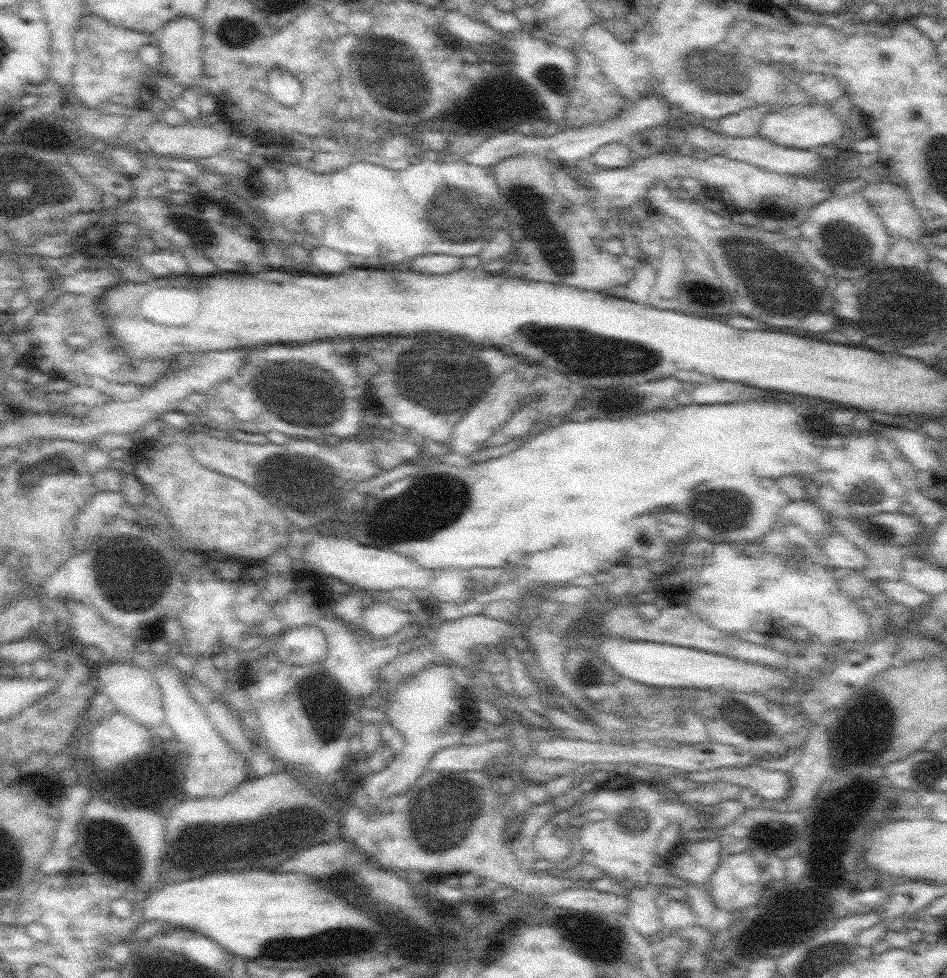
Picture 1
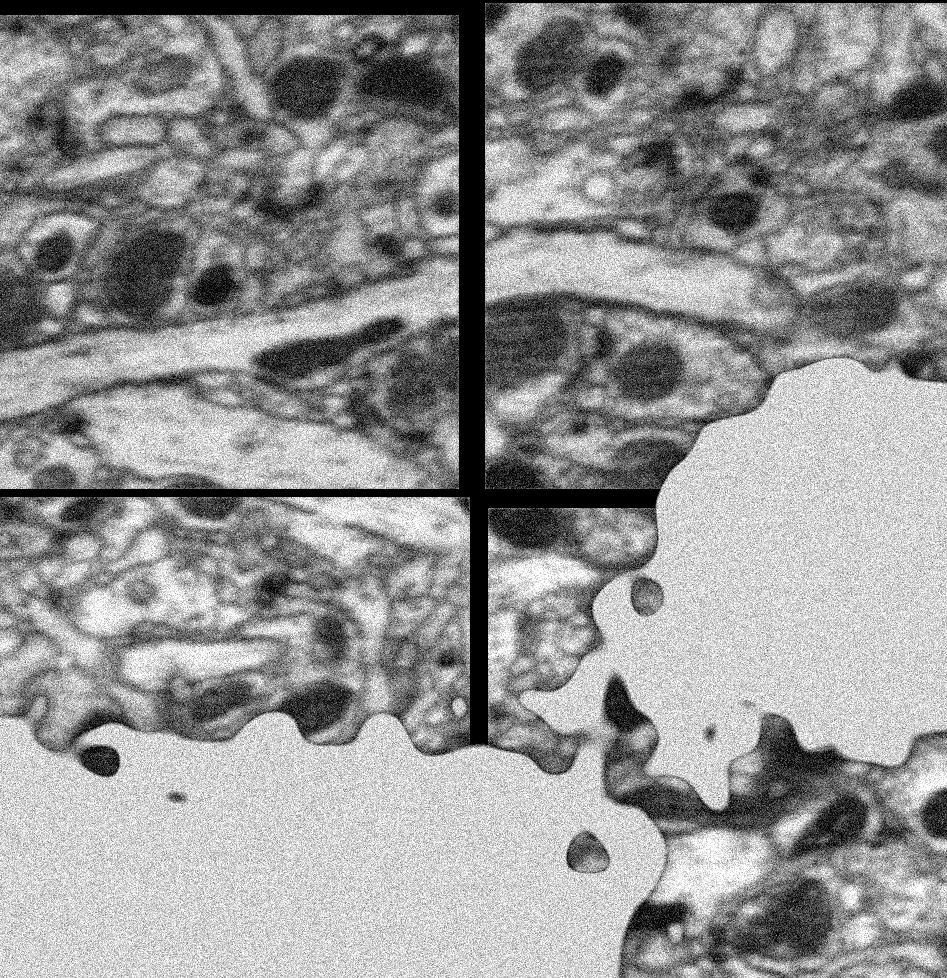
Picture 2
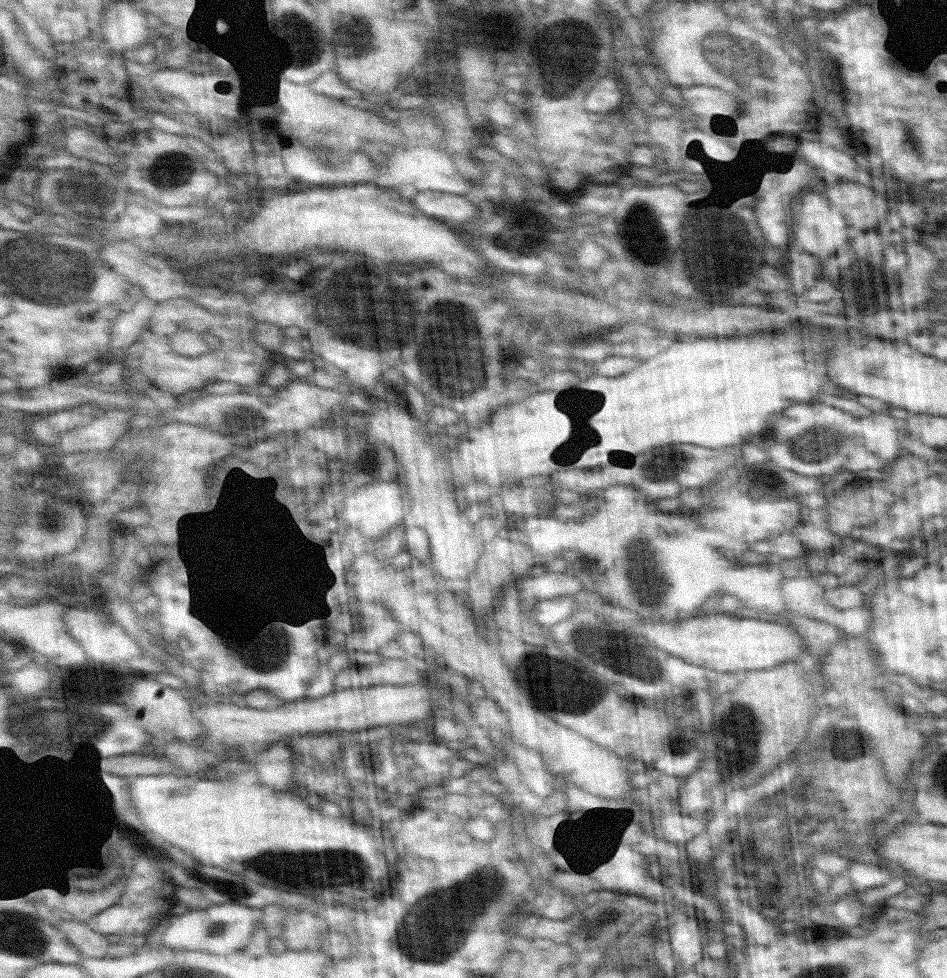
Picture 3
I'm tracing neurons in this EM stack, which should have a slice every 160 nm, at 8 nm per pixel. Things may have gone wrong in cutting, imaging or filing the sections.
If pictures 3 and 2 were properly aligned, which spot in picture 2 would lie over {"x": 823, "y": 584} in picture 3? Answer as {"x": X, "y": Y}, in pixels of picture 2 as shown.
{"x": 39, "y": 603}

